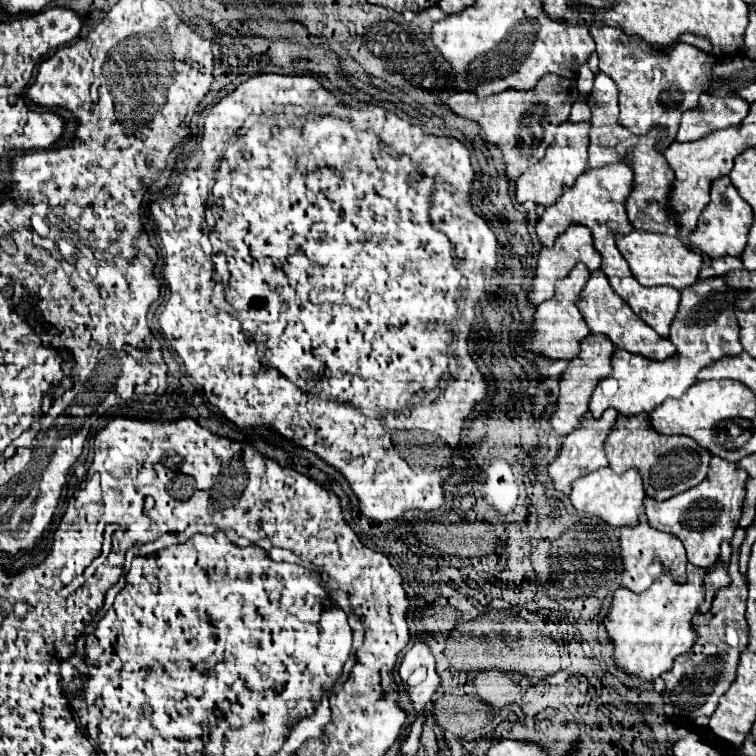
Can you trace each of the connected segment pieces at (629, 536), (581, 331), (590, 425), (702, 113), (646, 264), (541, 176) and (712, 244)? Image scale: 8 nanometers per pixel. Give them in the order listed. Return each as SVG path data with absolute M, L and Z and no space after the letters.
M641 517L635 527L621 527L621 557L625 563L625 571L621 575L621 585L629 587L635 593L645 591L653 581L657 581L663 573L673 573L677 581L685 581L685 547L681 539L673 537L673 533L665 533L653 529L647 517Z
M577 263L565 279L557 281L555 297L549 301L543 301L537 307L535 323L531 325L529 335L525 337L525 347L529 351L541 353L541 355L551 357L551 359L573 359L579 353L581 339L585 339L589 335L589 327L583 319L579 307L577 307L577 299L581 299L581 289L589 281L589 275L591 275L589 269L581 263Z
M607 409L601 417L593 417L591 413L586 413L583 416L583 421L579 429L575 429L563 439L563 445L561 445L561 451L559 451L559 457L547 467L549 471L549 477L553 479L555 487L561 491L561 493L571 493L571 483L585 475L585 473L591 473L595 469L601 469L607 465L607 455L605 455L605 439L609 437L609 433L613 431L613 425L615 425L615 419L617 419L617 411L615 409Z
M703 93L699 105L683 113L677 131L677 141L695 141L697 137L703 137L701 133L739 125L747 111L749 103L741 97L713 97L709 93Z
M633 231L629 235L617 235L617 247L625 257L625 261L629 263L629 269L635 275L635 279L645 287L671 285L681 291L699 281L699 269L703 267L703 257L691 251L687 245L683 245L677 235Z
M565 121L557 127L557 135L549 145L545 157L531 165L517 181L517 201L535 201L539 205L553 205L561 197L561 185L573 185L573 181L587 169L587 151L589 151L589 121L571 123Z
M719 177L719 181L713 181L711 185L711 201L699 217L695 233L691 235L691 243L697 245L701 253L709 255L711 259L723 255L741 255L747 245L751 223L753 223L753 211L749 209L749 203L741 199L739 191L735 189L729 177Z

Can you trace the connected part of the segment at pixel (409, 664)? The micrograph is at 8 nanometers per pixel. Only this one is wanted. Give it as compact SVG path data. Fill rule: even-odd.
M417 641L403 657L399 675L403 683L407 685L409 697L415 705L417 719L411 725L411 739L419 741L423 733L423 709L435 695L435 691L441 687L441 677L435 671L435 657L429 649L427 641ZM407 673L407 679L405 679Z

